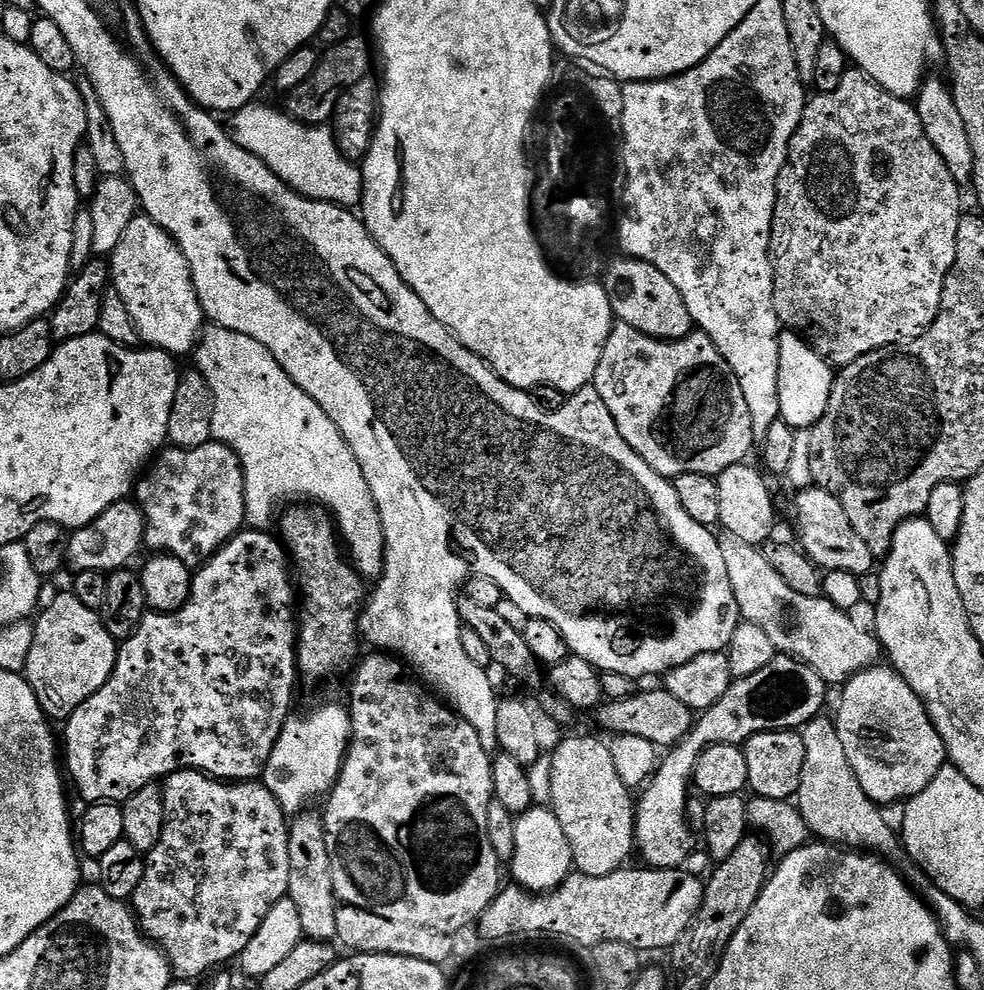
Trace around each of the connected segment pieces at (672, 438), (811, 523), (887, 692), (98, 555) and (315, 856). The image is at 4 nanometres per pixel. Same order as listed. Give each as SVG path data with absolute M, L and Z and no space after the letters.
M616 322L606 338L594 386L606 402L606 410L618 426L618 434L626 438L634 450L660 476L675 478L682 474L706 474L719 477L721 472L735 464L745 463L752 452L754 437L746 394L738 386L734 370L722 358L718 346L704 332L693 331L685 340L655 340L644 336L634 326Z
M811 486L803 489L796 500L796 532L800 535L799 547L824 572L849 572L855 576L866 576L873 571L874 557L870 546L858 538L858 530L850 526L842 502L826 490Z
M873 666L859 672L857 676L849 678L847 684L843 685L841 692L844 693L840 696L840 709L834 712L834 719L836 721L836 729L838 730L838 738L842 738L842 746L846 749L846 758L850 758L850 766L854 770L854 774L858 778L862 790L866 790L866 794L875 804L883 806L907 801L909 798L918 795L922 790L926 790L926 786L930 786L934 774L938 774L938 770L945 767L946 753L942 738L938 734L934 722L929 718L926 706L918 698L918 694L914 694L914 690L910 690L908 683L896 673L895 668L891 666L885 666L885 668L880 667L881 666Z
M128 498L120 500L98 518L94 518L94 522L75 529L69 535L68 564L74 566L76 572L94 570L111 574L127 569L131 565L128 563L139 554L140 548L145 547L145 527L144 512L140 509L140 505Z
M305 810L291 821L288 829L290 842L290 886L287 899L298 906L298 916L302 918L302 930L309 940L332 942L337 939L338 914L334 894L334 874L330 862L330 850L326 846L324 817Z

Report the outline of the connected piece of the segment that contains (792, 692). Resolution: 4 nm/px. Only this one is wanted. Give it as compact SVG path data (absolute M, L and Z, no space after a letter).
M777 654L762 670L737 679L714 706L710 706L695 721L682 743L659 761L650 783L639 793L636 804L636 844L638 856L649 868L679 869L692 852L692 828L688 825L688 788L693 787L700 755L709 744L739 744L743 746L754 734L794 732L803 729L825 711L824 699L829 685L808 664L795 656Z

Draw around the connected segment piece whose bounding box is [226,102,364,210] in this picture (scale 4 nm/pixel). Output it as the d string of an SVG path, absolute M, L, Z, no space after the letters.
M253 102L231 113L229 120L232 121L227 121L226 124L228 137L242 150L258 158L285 186L293 188L299 196L304 196L307 200L337 204L340 208L355 209L364 199L364 174L353 161L347 160L340 153L331 127L302 124L299 120L293 120L287 111L278 112L260 103Z

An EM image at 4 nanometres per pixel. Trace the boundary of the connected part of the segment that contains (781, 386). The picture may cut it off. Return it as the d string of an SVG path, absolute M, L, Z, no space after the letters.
M781 331L780 349L778 350L778 402L780 419L785 420L791 428L797 430L811 429L813 424L826 414L830 402L833 365L814 351L810 345L797 336L795 332Z

